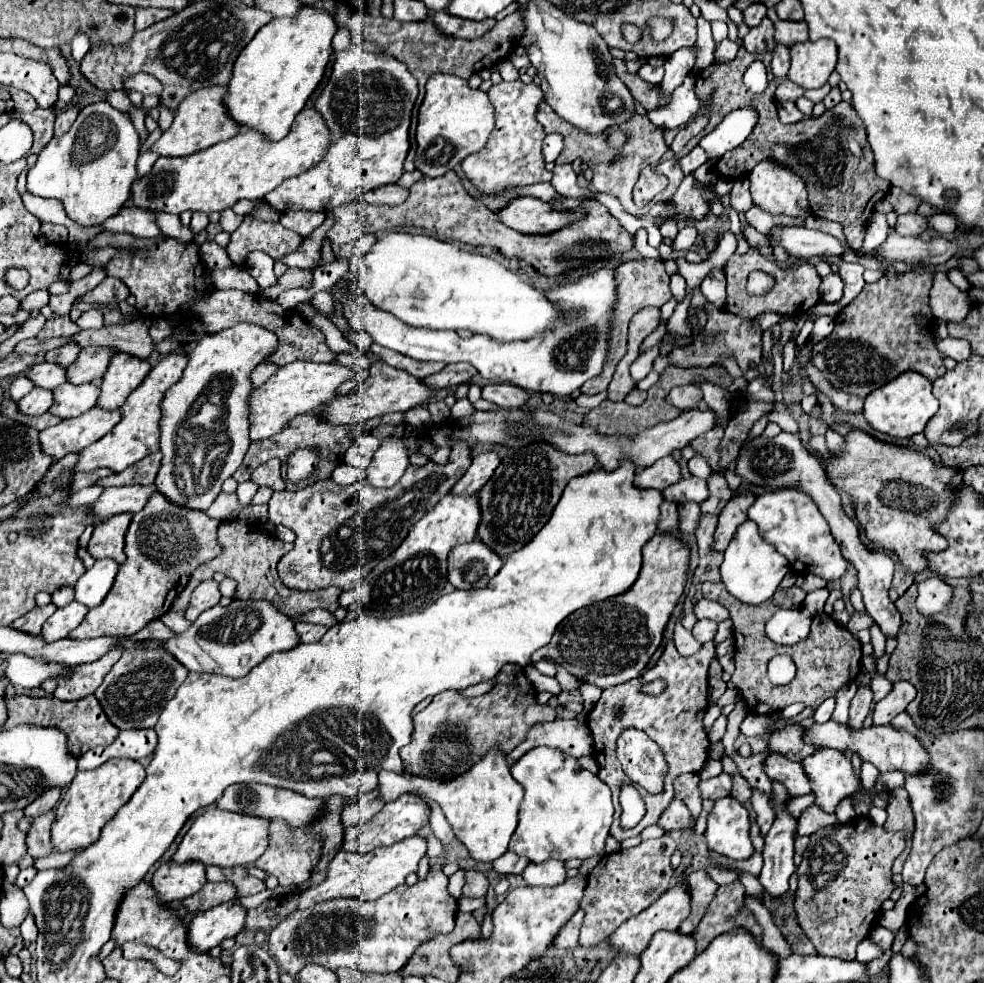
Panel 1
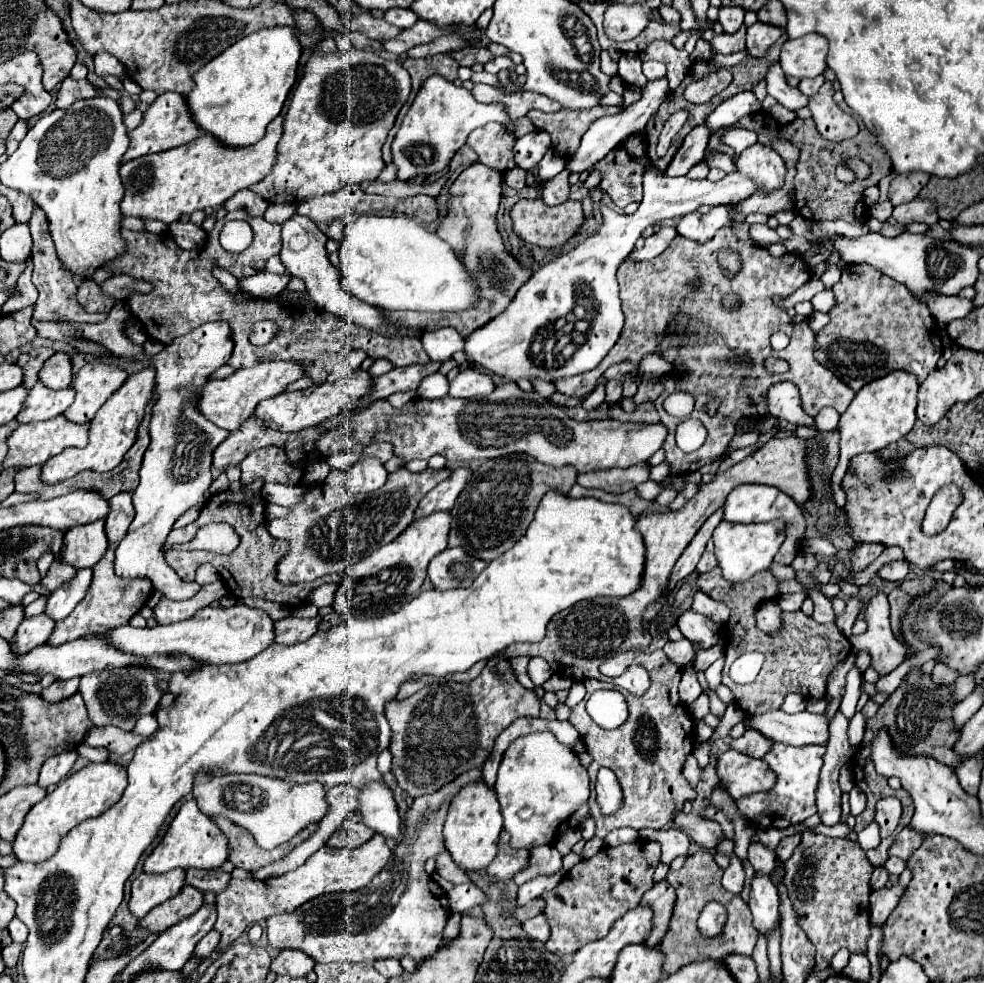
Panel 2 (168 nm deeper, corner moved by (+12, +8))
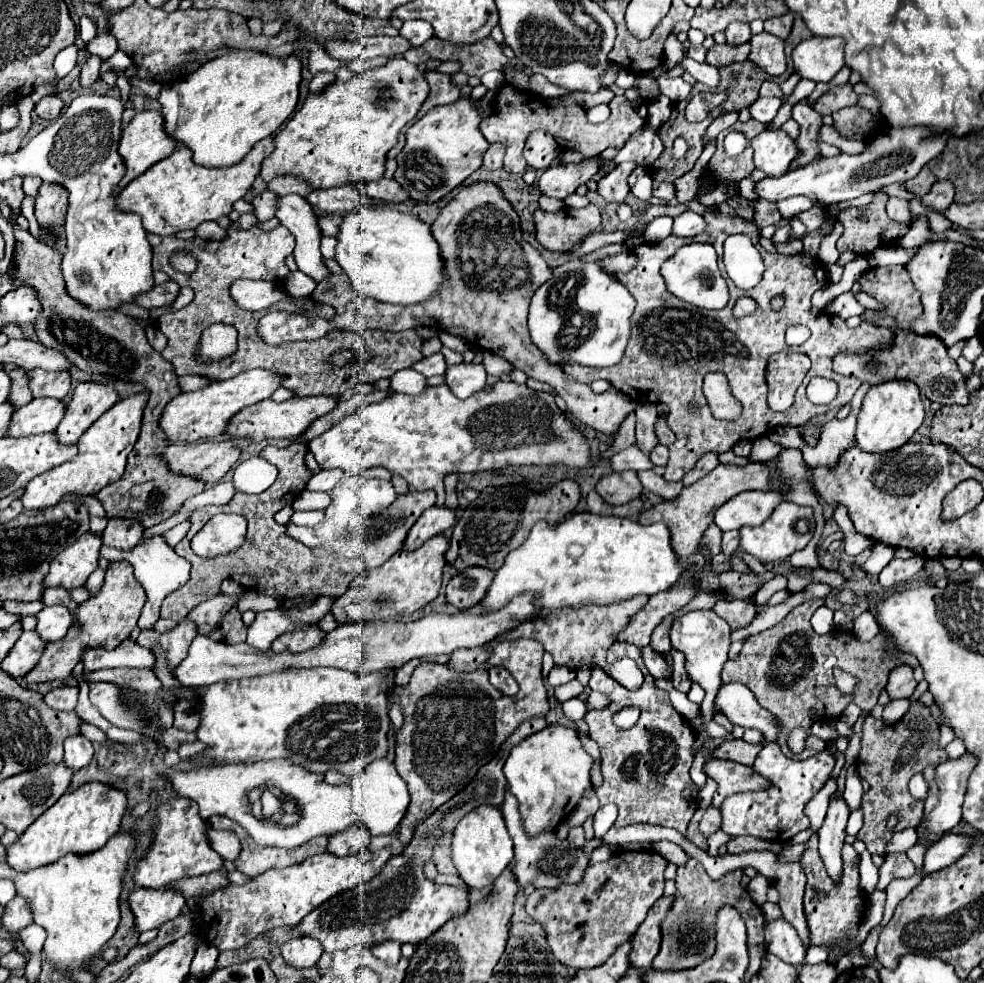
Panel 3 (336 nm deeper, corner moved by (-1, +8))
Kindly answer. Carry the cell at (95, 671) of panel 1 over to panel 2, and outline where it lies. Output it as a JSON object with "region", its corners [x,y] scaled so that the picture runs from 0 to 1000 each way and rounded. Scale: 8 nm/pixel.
{"region":[[[79,689],[69,691],[69,693],[55,693],[51,699],[43,701],[41,707],[47,713],[53,713],[53,715],[55,713],[63,713],[63,711],[67,711],[67,709],[71,709],[71,707],[75,707],[79,703],[79,695],[81,695]]]}

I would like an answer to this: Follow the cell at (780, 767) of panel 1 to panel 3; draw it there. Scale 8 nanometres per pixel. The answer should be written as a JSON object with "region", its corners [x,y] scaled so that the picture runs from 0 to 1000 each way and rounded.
{"region":[[[718,772],[714,778],[714,786],[729,797],[729,805],[725,809],[725,821],[731,821],[735,813],[741,809],[782,801],[782,797],[769,786],[765,786],[763,780],[757,780],[745,774]]]}

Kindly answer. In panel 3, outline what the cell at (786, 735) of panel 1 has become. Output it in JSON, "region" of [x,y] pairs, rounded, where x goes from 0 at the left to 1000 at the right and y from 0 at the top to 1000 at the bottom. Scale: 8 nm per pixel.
{"region":[[[739,750],[729,762],[723,764],[723,770],[727,772],[743,772],[747,776],[755,776],[755,778],[763,778],[769,770],[769,766],[773,764],[773,758],[761,758],[755,752],[745,752]]]}

